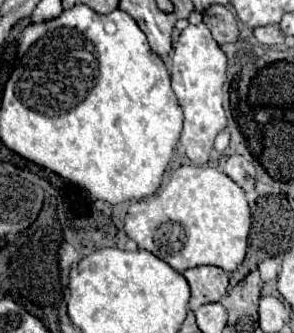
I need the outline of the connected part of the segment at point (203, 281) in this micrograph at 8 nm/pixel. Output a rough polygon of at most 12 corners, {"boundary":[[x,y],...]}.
{"boundary":[[219,267],[183,273],[191,287],[189,309],[219,301],[229,275]]}

